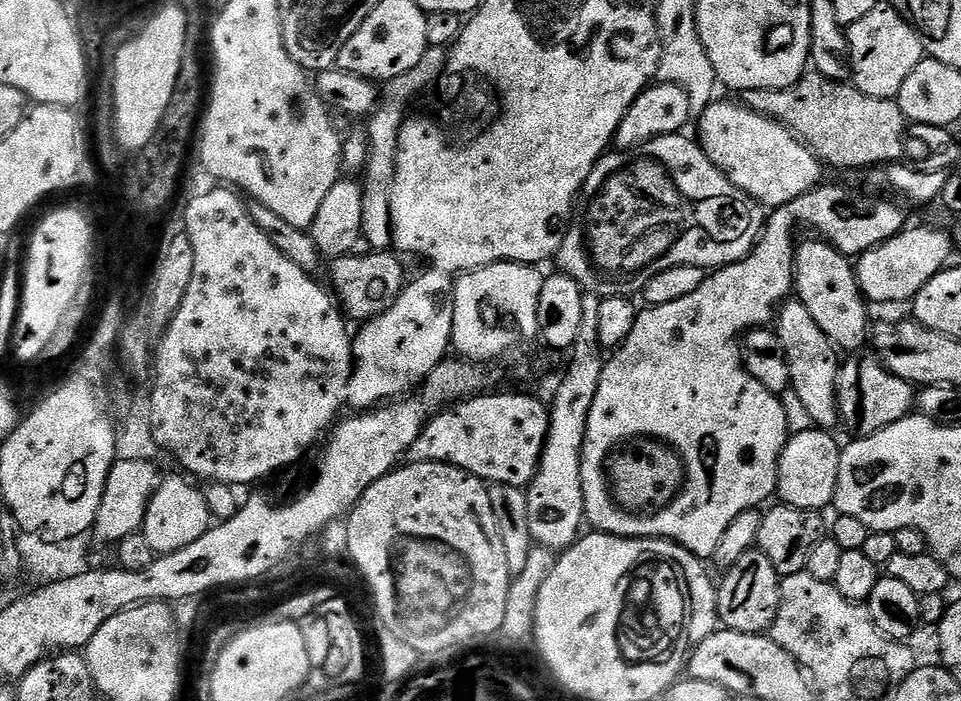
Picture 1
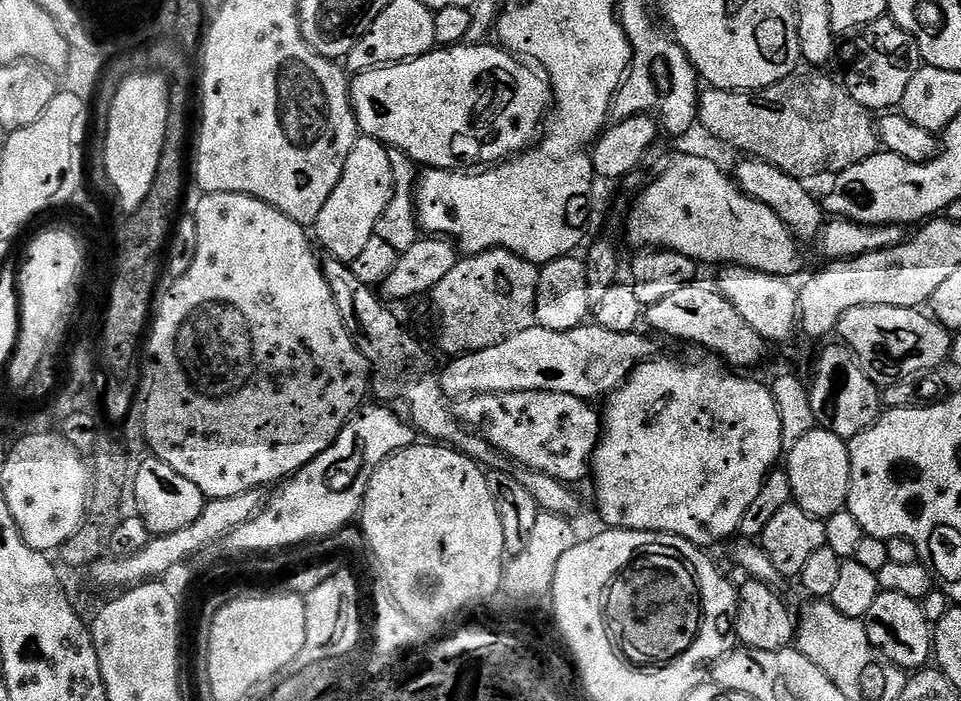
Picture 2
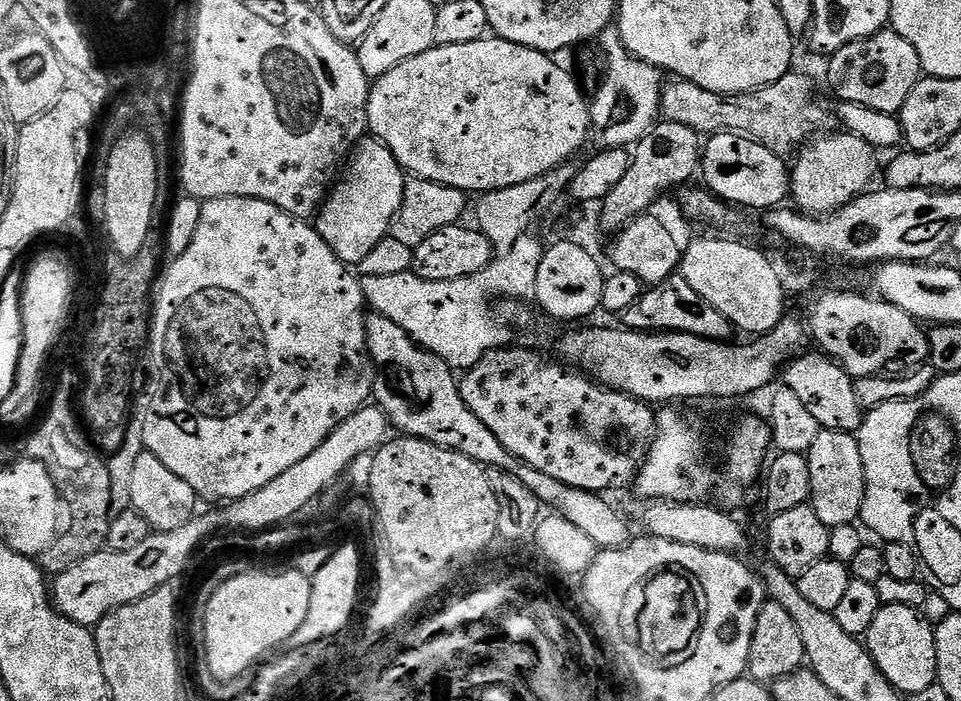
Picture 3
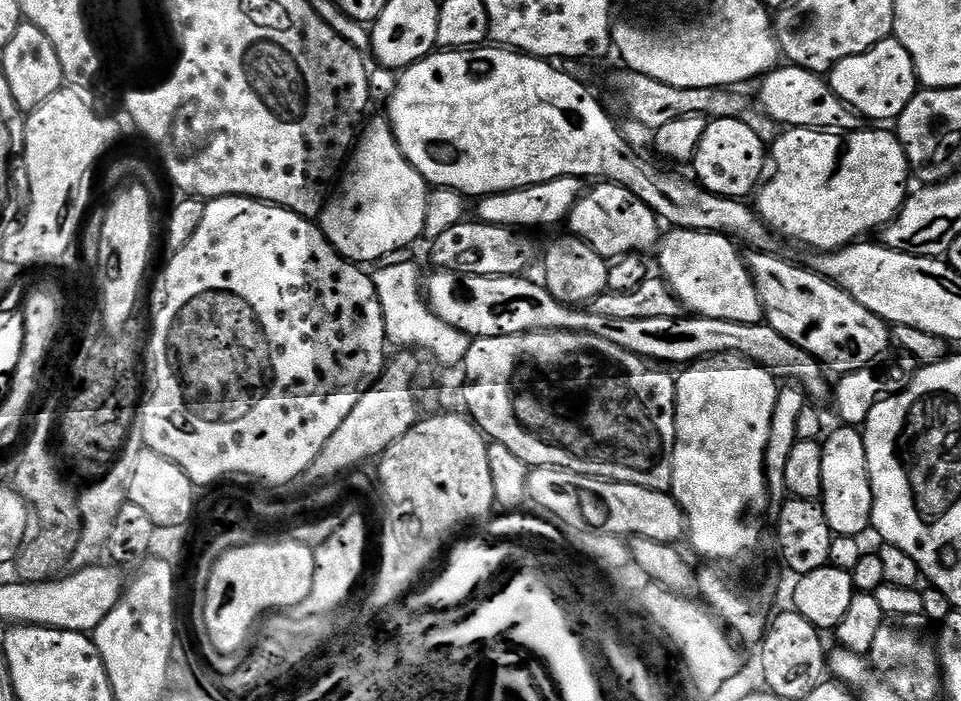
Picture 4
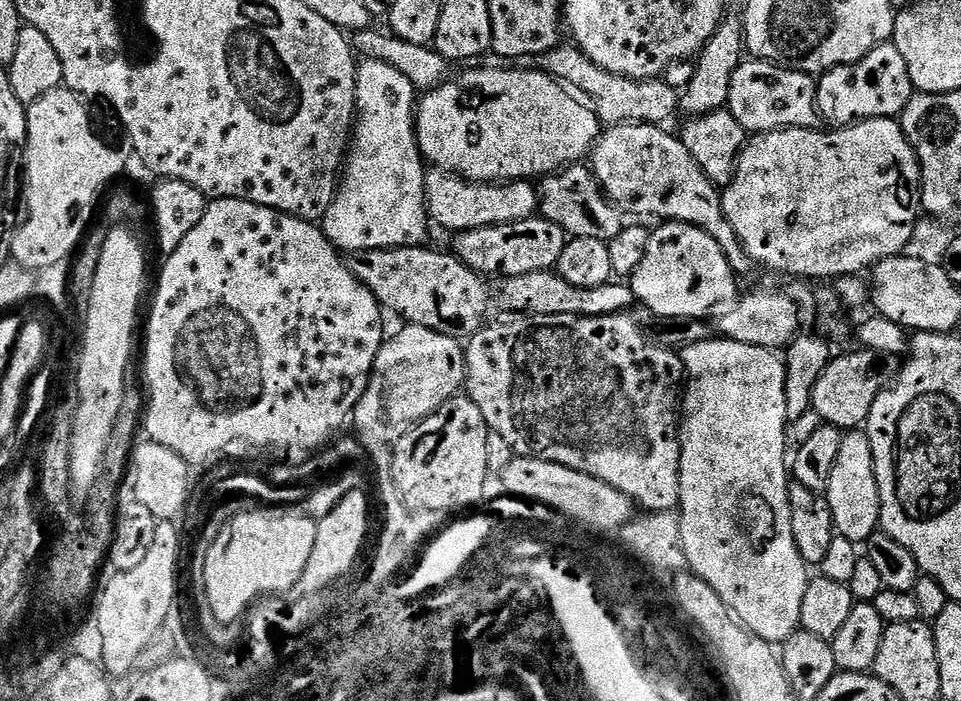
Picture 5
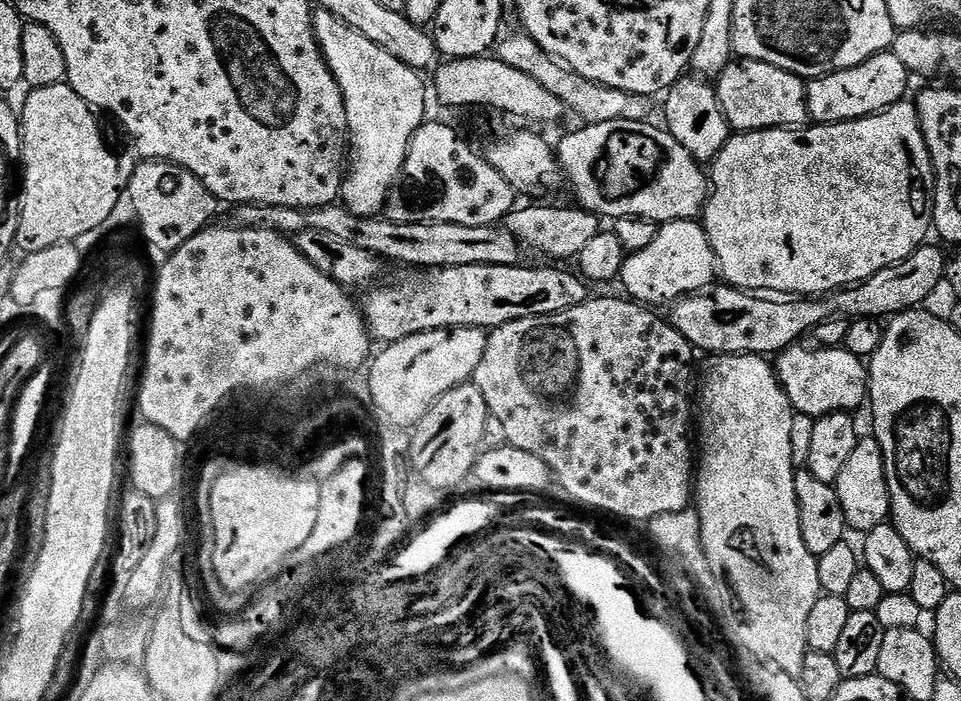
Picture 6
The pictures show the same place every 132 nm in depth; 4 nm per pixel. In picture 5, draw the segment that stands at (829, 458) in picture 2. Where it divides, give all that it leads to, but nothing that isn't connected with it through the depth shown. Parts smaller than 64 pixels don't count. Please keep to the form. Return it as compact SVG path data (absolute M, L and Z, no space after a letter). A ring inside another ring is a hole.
M848 430L844 432L834 470L830 470L830 482L826 493L834 526L842 538L863 545L880 528L880 491L874 470L874 454L867 431Z

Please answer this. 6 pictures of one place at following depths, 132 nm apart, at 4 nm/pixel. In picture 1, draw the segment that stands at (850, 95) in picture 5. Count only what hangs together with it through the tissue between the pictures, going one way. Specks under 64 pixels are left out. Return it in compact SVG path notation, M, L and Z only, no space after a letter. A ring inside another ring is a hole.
M891 2L874 6L870 14L847 25L846 35L848 53L852 55L851 83L862 90L862 94L870 94L870 98L895 100L902 90L902 82L910 78L910 70L914 70L914 66L918 66L918 62L926 56L920 33Z

